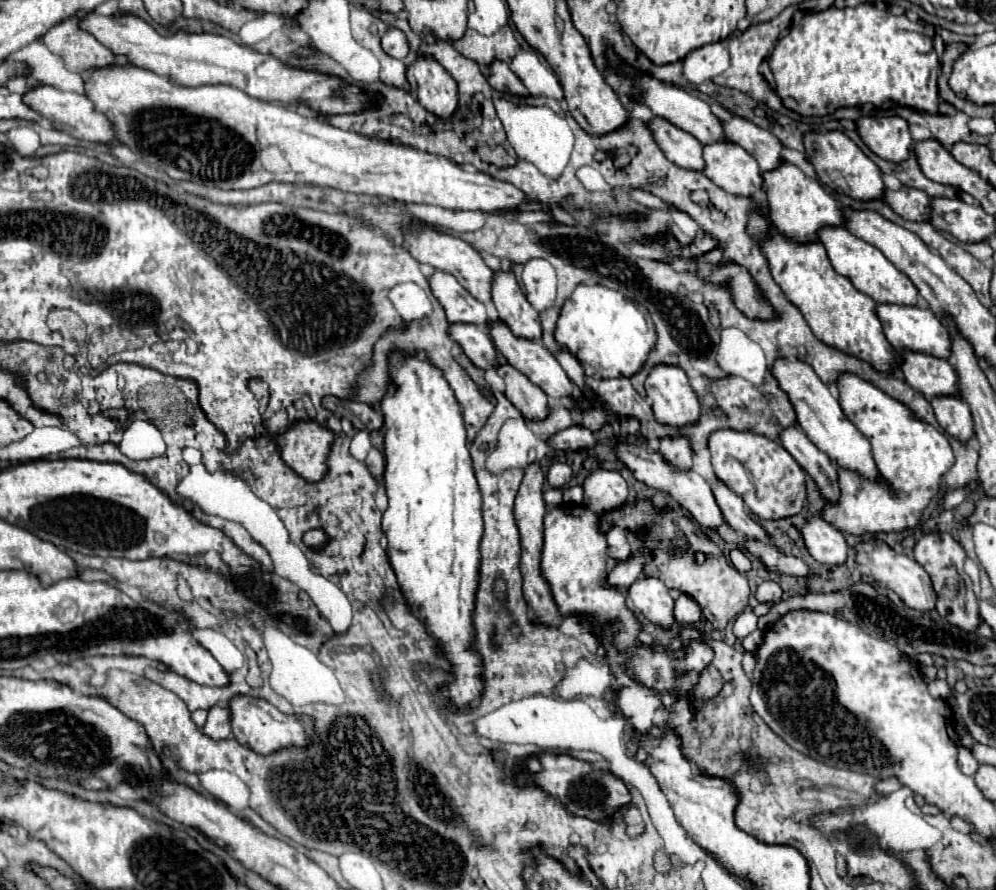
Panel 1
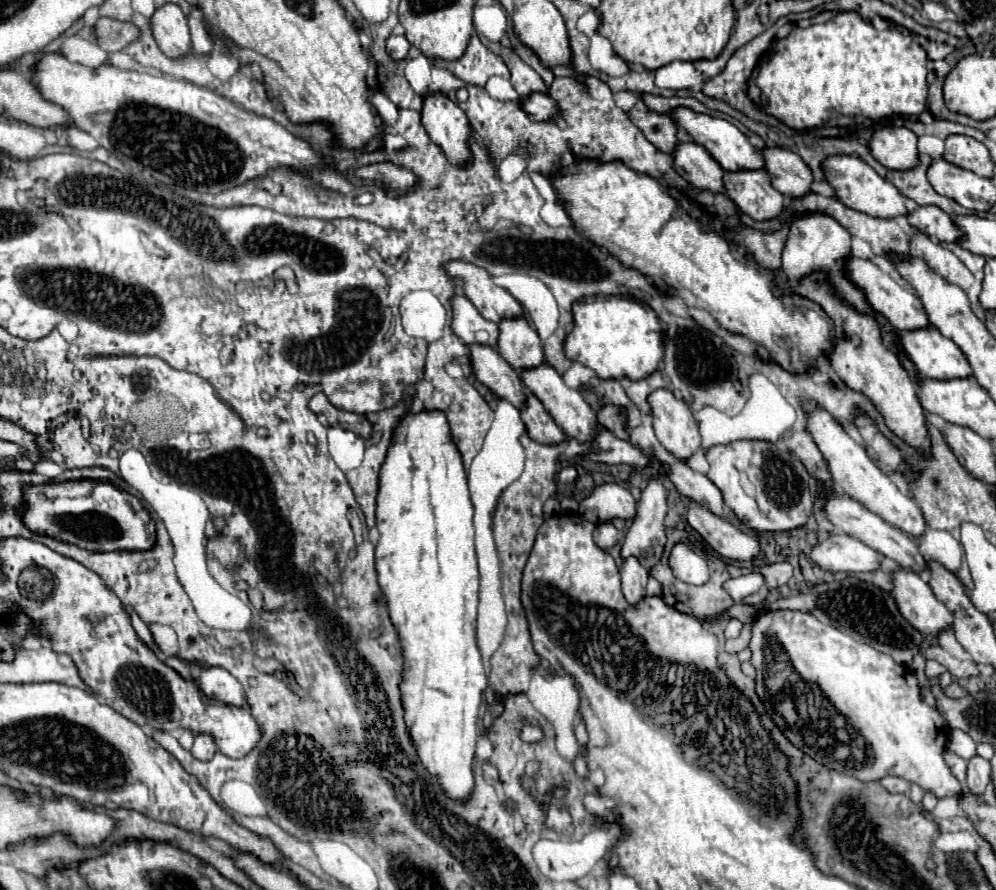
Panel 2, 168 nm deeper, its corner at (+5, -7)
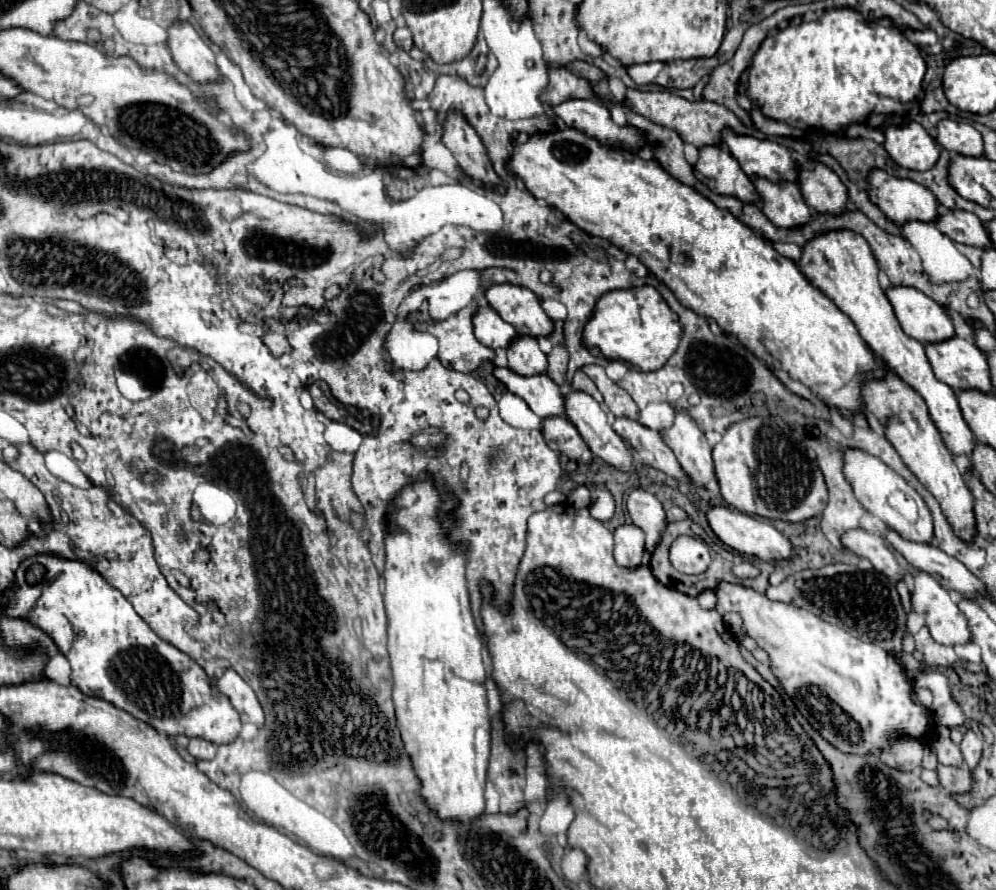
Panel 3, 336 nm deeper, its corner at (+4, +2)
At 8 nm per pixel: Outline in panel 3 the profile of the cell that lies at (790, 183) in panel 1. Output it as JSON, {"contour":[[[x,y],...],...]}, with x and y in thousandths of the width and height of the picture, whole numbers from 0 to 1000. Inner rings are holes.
{"contour":[[[832,258],[828,263],[820,263],[816,270],[812,270],[804,279],[804,290],[800,294],[806,310],[822,324],[826,330],[830,330],[844,351],[852,353],[856,364],[860,366],[864,380],[872,387],[872,391],[889,404],[889,409],[905,425],[909,427],[917,438],[921,438],[927,449],[931,452],[933,467],[943,481],[947,497],[957,510],[971,510],[975,512],[977,506],[977,485],[973,483],[971,474],[965,467],[959,438],[951,431],[943,429],[935,416],[935,409],[929,400],[929,391],[923,382],[911,378],[907,369],[903,366],[897,344],[891,337],[887,324],[881,315],[881,292],[877,290],[872,274],[868,267],[856,258]]]}

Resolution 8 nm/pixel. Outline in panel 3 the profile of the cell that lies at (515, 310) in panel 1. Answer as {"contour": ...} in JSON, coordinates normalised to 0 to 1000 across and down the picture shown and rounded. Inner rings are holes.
{"contour":[[[521,375],[509,389],[509,402],[511,402],[511,413],[525,422],[543,420],[549,416],[549,400],[543,396],[537,378]]]}

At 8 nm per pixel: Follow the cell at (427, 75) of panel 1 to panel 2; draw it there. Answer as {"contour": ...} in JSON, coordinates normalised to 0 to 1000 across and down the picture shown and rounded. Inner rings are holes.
{"contour":[[[444,104],[426,109],[424,138],[430,154],[446,170],[448,179],[456,188],[472,188],[474,170],[470,158],[476,149],[468,127],[458,116]]]}

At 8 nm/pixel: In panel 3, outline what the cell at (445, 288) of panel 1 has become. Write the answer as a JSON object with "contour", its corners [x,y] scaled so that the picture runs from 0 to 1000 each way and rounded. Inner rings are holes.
{"contour":[[[479,344],[475,353],[477,380],[491,391],[509,391],[511,384],[519,378],[519,371],[503,360],[503,355],[491,344]]]}

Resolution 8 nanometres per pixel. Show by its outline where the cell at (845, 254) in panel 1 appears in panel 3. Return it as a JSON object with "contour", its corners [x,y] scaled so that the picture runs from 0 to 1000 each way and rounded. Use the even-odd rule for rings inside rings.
{"contour":[[[893,321],[889,326],[899,355],[915,380],[923,384],[945,384],[959,375],[949,348],[925,326],[915,321]]]}

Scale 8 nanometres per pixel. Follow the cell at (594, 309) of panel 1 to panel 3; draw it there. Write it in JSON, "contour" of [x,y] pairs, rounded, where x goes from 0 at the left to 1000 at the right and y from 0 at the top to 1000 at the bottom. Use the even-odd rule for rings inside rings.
{"contour":[[[640,321],[628,326],[607,328],[593,357],[585,366],[585,389],[603,402],[630,407],[636,416],[662,416],[678,396],[684,378],[684,366],[678,351],[670,344],[666,333],[656,321]]]}

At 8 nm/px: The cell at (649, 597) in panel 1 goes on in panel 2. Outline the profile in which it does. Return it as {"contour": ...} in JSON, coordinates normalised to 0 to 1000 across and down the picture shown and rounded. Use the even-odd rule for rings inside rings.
{"contour":[[[631,626],[622,635],[622,653],[624,653],[624,666],[633,678],[641,678],[649,669],[649,653],[651,642],[643,635],[639,626]]]}

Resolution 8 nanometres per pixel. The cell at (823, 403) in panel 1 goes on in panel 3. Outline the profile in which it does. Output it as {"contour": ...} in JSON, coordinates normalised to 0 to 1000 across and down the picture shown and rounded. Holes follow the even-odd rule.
{"contour":[[[850,503],[846,508],[846,533],[848,539],[854,544],[858,560],[864,564],[864,569],[874,575],[877,580],[885,582],[893,593],[901,596],[907,604],[913,604],[917,609],[929,609],[933,611],[937,604],[937,587],[935,575],[929,569],[927,560],[889,519],[874,512],[872,508],[864,503]]]}

